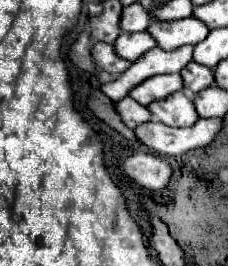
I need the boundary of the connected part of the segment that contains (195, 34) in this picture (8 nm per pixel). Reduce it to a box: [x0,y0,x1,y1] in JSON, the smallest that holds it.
[147,16,209,50]

